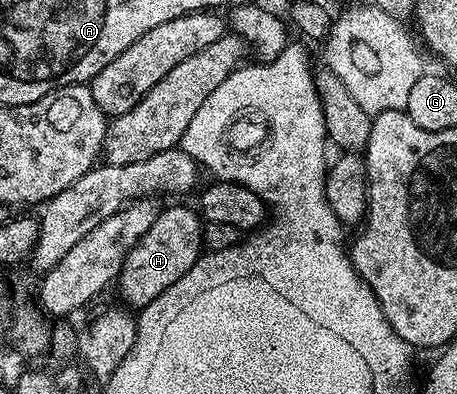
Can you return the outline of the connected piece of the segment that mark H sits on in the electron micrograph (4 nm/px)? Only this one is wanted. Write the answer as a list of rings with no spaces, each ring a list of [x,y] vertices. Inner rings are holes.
[[[166,205],[160,216],[143,232],[143,236],[127,252],[121,265],[121,273],[115,279],[115,286],[121,289],[119,298],[126,307],[140,308],[151,304],[179,276],[187,272],[195,264],[195,260],[203,253],[203,219],[196,209],[189,206]]]

